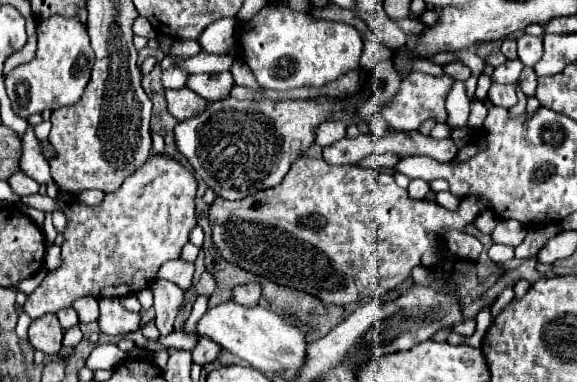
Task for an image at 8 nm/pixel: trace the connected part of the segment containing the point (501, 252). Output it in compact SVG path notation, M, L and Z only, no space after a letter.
M493 244L487 254L495 264L499 264L499 262L505 262L505 260L513 258L513 248L505 246L505 244Z

